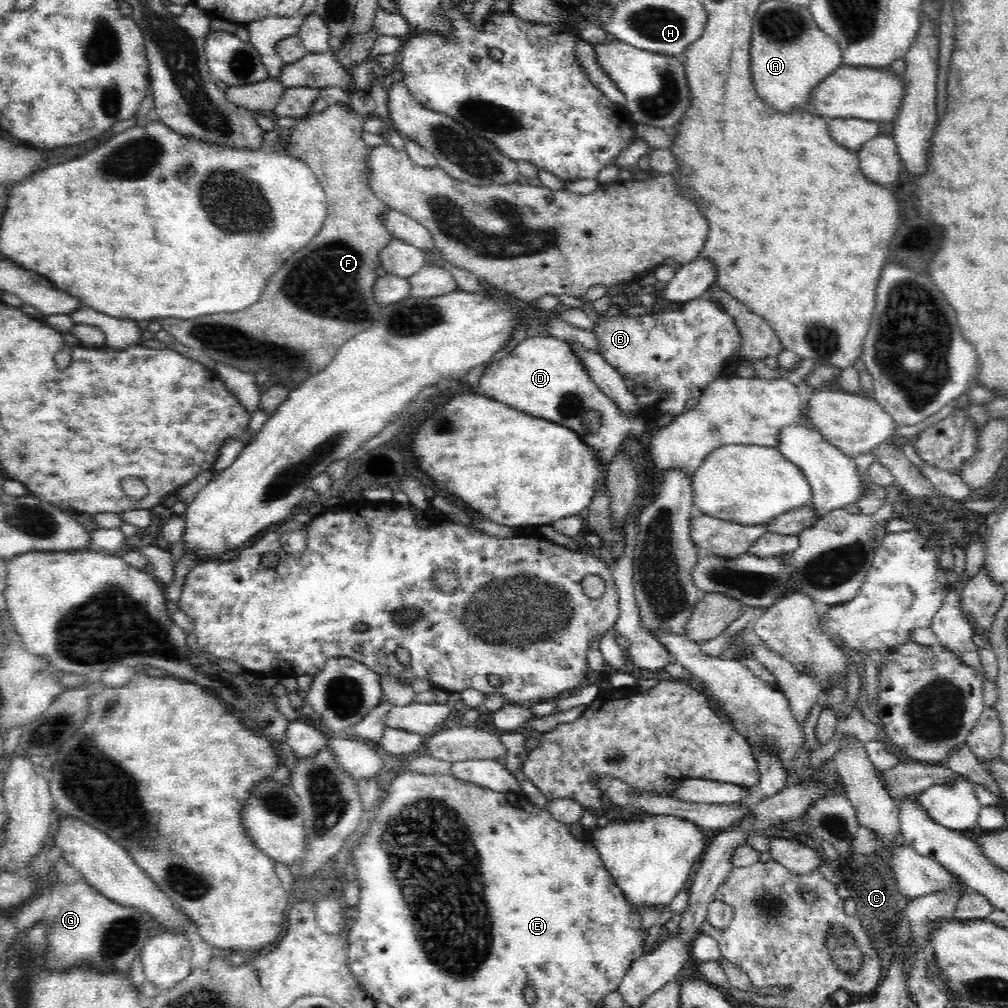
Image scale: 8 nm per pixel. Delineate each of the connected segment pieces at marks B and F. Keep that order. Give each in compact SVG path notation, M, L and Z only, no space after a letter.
M705 296L685 302L682 308L670 312L656 313L651 311L639 316L630 316L627 315L627 313L620 313L615 317L600 315L599 318L600 320L595 323L593 329L593 333L599 342L599 353L610 366L613 366L623 376L623 378L630 378L630 380L634 382L633 393L635 394L637 403L643 406L642 416L644 416L646 412L648 412L648 414L659 414L659 416L663 414L681 415L687 409L688 400L699 400L709 382L725 374L724 370L726 370L726 366L728 366L726 362L732 362L735 358L739 358L740 361L742 359L739 352L741 349L741 338L733 316L729 314L729 312L726 312L723 307L719 305L719 302Z
M330 105L325 111L319 113L309 114L307 117L296 122L290 135L290 146L285 149L285 152L294 158L299 158L302 162L305 162L310 170L317 176L319 183L325 190L327 196L327 215L320 229L320 232L294 256L290 256L286 262L267 280L268 286L266 290L262 291L261 297L248 308L244 310L204 315L202 318L192 318L192 320L184 320L182 318L168 317L160 320L161 328L170 332L174 336L177 342L188 346L188 348L198 348L202 350L206 356L209 356L212 360L224 364L232 365L244 372L253 372L256 374L259 370L267 370L269 376L278 376L286 386L294 387L308 377L314 376L317 372L324 370L327 364L332 362L334 356L339 351L339 348L356 333L364 332L368 330L372 324L374 324L381 317L380 305L375 301L373 295L374 284L376 279L379 277L376 275L376 268L380 265L379 251L390 244L390 240L395 238L390 229L384 225L384 212L388 210L389 206L382 202L380 198L374 195L374 191L370 191L370 185L368 185L368 172L370 172L370 165L368 165L368 156L370 156L371 148L366 145L366 142L362 139L362 134L364 134L363 124L366 115L358 114L355 111L350 111L350 106L348 105Z

